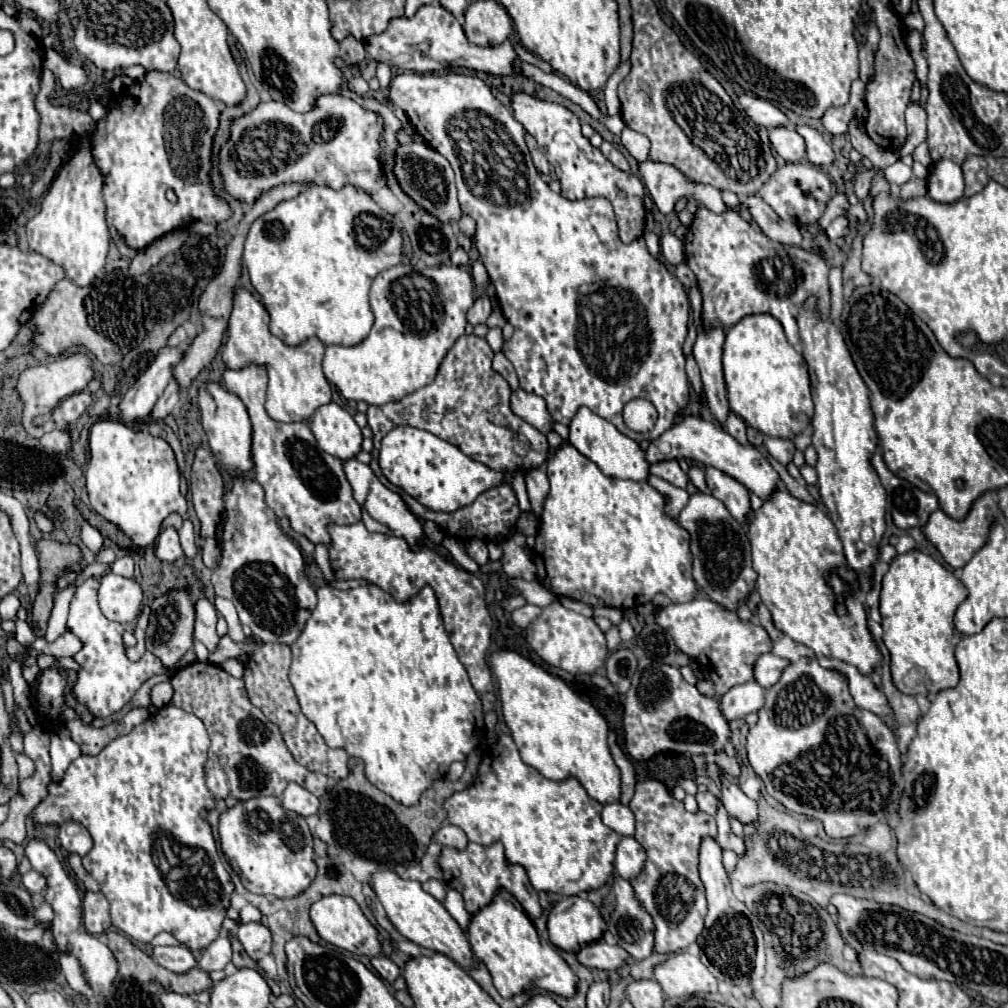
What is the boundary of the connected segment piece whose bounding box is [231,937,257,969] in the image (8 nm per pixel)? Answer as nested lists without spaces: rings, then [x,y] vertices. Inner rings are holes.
[[[231,937],[231,943],[233,943],[233,965],[235,967],[253,967],[253,969],[257,969],[255,961],[243,951],[243,945],[235,937]]]

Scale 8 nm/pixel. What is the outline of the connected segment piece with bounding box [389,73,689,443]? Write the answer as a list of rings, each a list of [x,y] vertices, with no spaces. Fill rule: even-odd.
[[[401,73],[397,77],[393,77],[391,85],[389,85],[389,97],[393,101],[395,107],[401,107],[411,125],[415,127],[415,131],[435,149],[439,151],[443,157],[447,157],[447,161],[451,163],[453,171],[455,171],[455,183],[457,183],[457,191],[459,191],[459,203],[461,203],[461,209],[463,213],[467,213],[469,217],[475,219],[477,223],[477,233],[475,233],[475,245],[479,249],[479,255],[485,263],[485,269],[495,285],[495,293],[497,293],[497,299],[499,299],[499,305],[503,309],[503,315],[505,319],[513,325],[513,337],[509,341],[503,343],[503,353],[505,357],[513,363],[515,367],[515,373],[519,377],[519,383],[521,383],[521,389],[527,391],[527,393],[533,393],[533,395],[541,395],[545,401],[547,401],[547,409],[551,413],[551,417],[557,421],[557,423],[563,423],[563,425],[569,425],[571,419],[575,417],[577,409],[579,407],[587,407],[591,409],[593,413],[597,413],[599,417],[611,421],[623,435],[631,437],[633,441],[643,441],[643,439],[657,439],[663,431],[667,431],[673,423],[675,423],[675,417],[679,415],[681,409],[687,407],[687,401],[689,401],[689,381],[687,381],[687,375],[685,375],[685,357],[683,357],[683,341],[687,337],[687,323],[689,323],[689,299],[687,299],[687,293],[685,293],[685,285],[681,281],[681,277],[677,273],[671,273],[667,269],[667,265],[663,265],[659,259],[653,259],[645,247],[645,239],[639,237],[635,239],[633,243],[625,245],[621,243],[619,235],[617,235],[617,223],[615,223],[615,213],[613,213],[613,207],[607,199],[601,199],[601,197],[591,197],[591,199],[583,199],[583,201],[569,201],[565,197],[561,197],[559,193],[553,193],[549,189],[549,185],[545,181],[541,181],[533,161],[531,161],[531,155],[529,155],[529,149],[525,145],[525,129],[521,123],[517,123],[511,115],[511,111],[499,103],[499,99],[491,93],[491,89],[475,75],[461,75],[461,73],[447,73],[447,75],[439,75],[439,73]],[[519,193],[529,193],[529,197],[525,201],[519,203]],[[613,337],[615,337],[615,373],[613,373]],[[631,399],[647,399],[655,405],[657,413],[659,413],[659,421],[655,423],[655,427],[649,431],[649,433],[635,433],[631,429],[627,429],[627,425],[623,425],[623,419],[621,419],[621,411],[623,411],[623,405]]]

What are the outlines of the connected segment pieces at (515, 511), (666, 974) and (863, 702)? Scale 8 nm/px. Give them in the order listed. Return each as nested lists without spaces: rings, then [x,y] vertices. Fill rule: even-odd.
[[[503,481],[499,487],[491,487],[489,491],[485,491],[483,495],[479,495],[471,505],[467,507],[461,507],[459,511],[453,511],[453,513],[435,513],[427,507],[423,507],[421,503],[417,503],[413,497],[409,497],[407,493],[401,493],[403,501],[409,505],[409,509],[421,519],[421,521],[435,521],[443,531],[447,531],[451,537],[455,537],[457,541],[465,543],[469,539],[483,539],[483,541],[505,541],[515,525],[517,525],[517,519],[521,515],[519,511],[519,505],[517,505],[517,497],[515,497],[515,491],[511,487],[509,481]]]
[[[687,951],[671,955],[663,965],[655,967],[655,979],[667,997],[691,997],[697,993],[715,993],[717,979]]]
[[[817,655],[817,661],[821,667],[827,667],[827,669],[833,669],[833,671],[839,671],[841,675],[845,675],[847,683],[849,683],[849,693],[855,701],[857,707],[861,709],[867,709],[867,711],[873,711],[877,715],[893,715],[889,705],[887,705],[887,699],[885,695],[873,685],[871,677],[867,675],[861,675],[857,671],[857,667],[853,665],[847,665],[839,659],[829,659],[829,657],[823,657],[823,655]]]

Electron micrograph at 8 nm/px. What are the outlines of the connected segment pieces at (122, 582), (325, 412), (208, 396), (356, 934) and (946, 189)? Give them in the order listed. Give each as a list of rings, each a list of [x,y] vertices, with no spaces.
[[[107,573],[101,577],[99,587],[99,607],[103,615],[111,621],[131,623],[139,615],[141,607],[141,587],[135,579]]]
[[[337,403],[319,407],[311,417],[309,427],[317,439],[317,445],[341,461],[353,459],[361,451],[361,429],[355,419]]]
[[[207,383],[203,389],[199,389],[199,407],[201,423],[209,439],[209,449],[215,459],[239,473],[251,473],[255,467],[251,459],[251,421],[241,399],[223,389],[219,383]]]
[[[341,895],[323,897],[321,901],[311,905],[311,921],[317,933],[331,945],[337,945],[355,955],[367,955],[367,957],[381,955],[379,931],[369,923],[369,919],[363,915],[359,905],[351,897],[341,897]]]
[[[941,159],[931,167],[927,179],[927,195],[935,203],[955,203],[963,197],[963,189],[963,173],[957,163]]]

